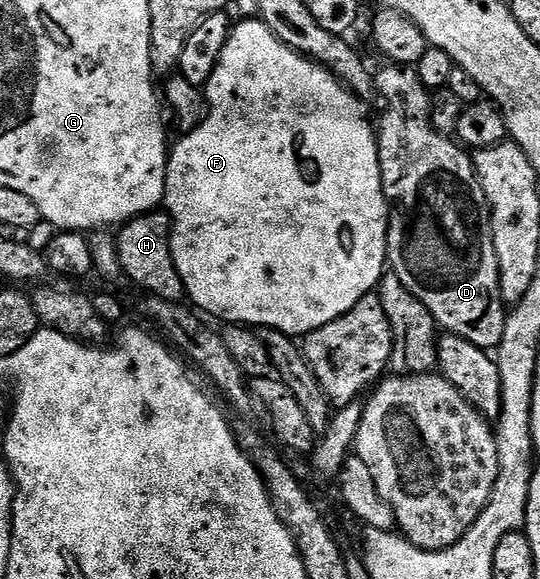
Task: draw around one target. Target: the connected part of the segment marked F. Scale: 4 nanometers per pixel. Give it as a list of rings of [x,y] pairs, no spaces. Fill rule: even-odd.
[[[247,17],[242,21],[244,23],[236,22],[232,26],[217,69],[213,69],[205,84],[203,122],[195,130],[186,132],[176,147],[174,144],[167,160],[165,210],[171,217],[171,256],[183,281],[186,298],[200,312],[216,315],[227,325],[246,325],[252,329],[280,331],[292,337],[306,337],[310,331],[321,329],[321,325],[337,321],[337,317],[349,313],[357,301],[372,294],[385,274],[383,266],[388,266],[389,204],[383,194],[377,127],[374,122],[371,124],[368,104],[328,67],[295,51],[288,43],[282,43],[262,18]]]

